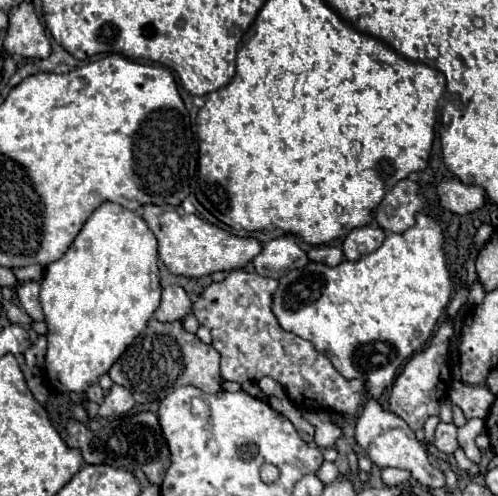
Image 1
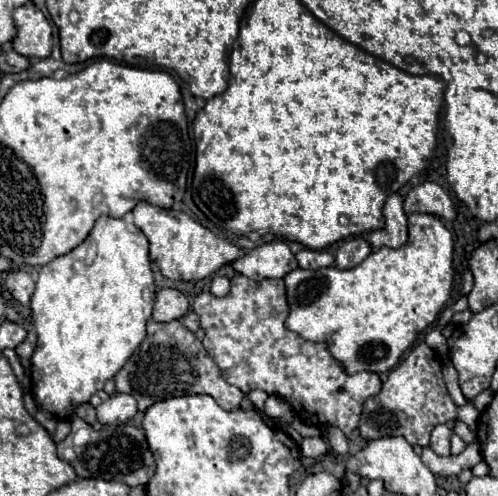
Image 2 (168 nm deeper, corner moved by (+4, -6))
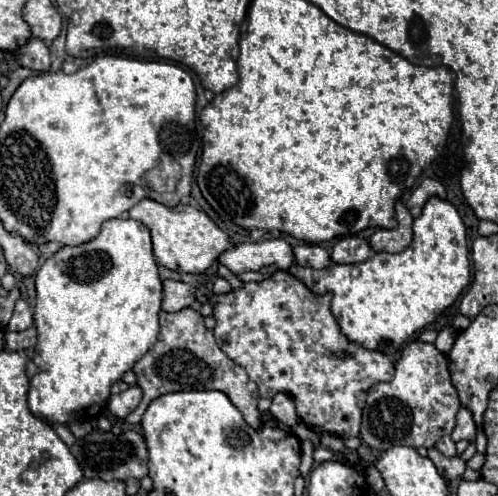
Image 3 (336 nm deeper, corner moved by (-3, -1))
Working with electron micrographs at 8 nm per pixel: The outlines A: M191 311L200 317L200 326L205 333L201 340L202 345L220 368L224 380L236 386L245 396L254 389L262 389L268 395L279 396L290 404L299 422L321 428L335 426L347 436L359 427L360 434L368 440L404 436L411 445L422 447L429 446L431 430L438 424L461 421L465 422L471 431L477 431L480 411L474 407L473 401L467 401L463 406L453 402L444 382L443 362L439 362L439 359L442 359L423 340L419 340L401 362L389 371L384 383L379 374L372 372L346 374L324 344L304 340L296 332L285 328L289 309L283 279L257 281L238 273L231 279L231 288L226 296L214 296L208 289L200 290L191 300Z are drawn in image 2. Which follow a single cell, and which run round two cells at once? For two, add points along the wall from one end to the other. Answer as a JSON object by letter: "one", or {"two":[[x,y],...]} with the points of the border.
{"A":{"two":[[383,383],[379,391],[371,395],[362,404],[358,421],[359,426]]}}

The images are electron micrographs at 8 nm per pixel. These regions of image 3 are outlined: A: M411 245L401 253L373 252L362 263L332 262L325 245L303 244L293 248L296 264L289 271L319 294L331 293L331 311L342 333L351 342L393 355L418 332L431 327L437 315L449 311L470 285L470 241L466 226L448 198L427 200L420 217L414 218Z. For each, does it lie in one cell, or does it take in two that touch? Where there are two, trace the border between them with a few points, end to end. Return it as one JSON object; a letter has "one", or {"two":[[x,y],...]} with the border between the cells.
{"A":{"two":[[332,263],[324,268],[312,268],[295,264]]}}

